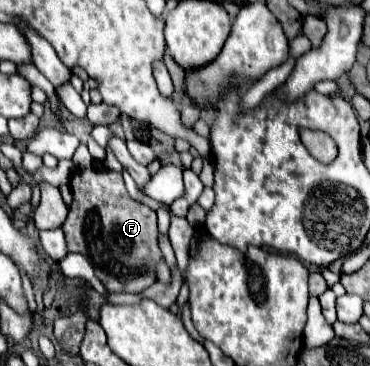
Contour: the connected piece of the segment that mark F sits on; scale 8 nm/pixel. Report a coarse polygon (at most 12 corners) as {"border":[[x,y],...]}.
{"border":[[76,169],[62,225],[108,293],[142,293],[156,211],[122,173]]}

